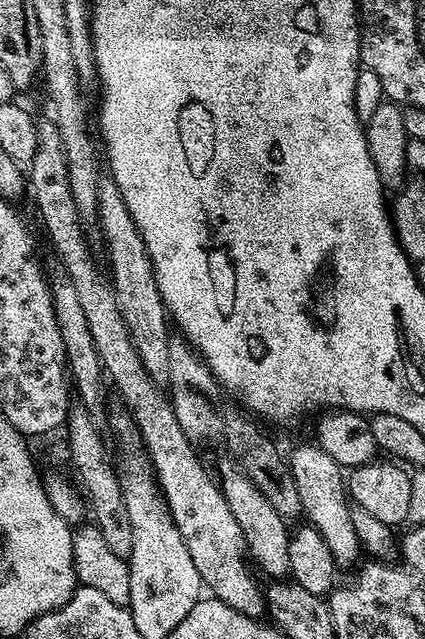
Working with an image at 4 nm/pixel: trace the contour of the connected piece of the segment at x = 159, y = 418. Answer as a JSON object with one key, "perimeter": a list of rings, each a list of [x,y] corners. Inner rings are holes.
{"perimeter":[[[41,121],[36,128],[36,151],[26,170],[26,186],[44,221],[44,230],[56,249],[55,257],[70,276],[74,292],[78,292],[78,300],[82,304],[82,312],[86,312],[86,324],[90,324],[90,336],[94,336],[94,348],[104,366],[104,373],[111,385],[112,382],[116,385],[125,402],[123,405],[132,415],[140,439],[144,441],[148,459],[152,462],[160,493],[164,495],[164,502],[172,513],[178,532],[182,532],[182,540],[186,540],[190,560],[194,560],[194,568],[198,568],[198,576],[207,593],[246,616],[263,619],[266,614],[266,594],[262,586],[260,590],[252,575],[254,570],[246,553],[242,528],[230,512],[220,486],[204,471],[192,447],[195,445],[182,432],[182,424],[178,424],[178,416],[174,416],[174,408],[165,391],[150,377],[146,368],[142,368],[138,348],[134,348],[134,340],[130,340],[130,328],[126,328],[126,320],[122,320],[122,312],[118,312],[116,291],[112,289],[109,275],[100,271],[88,247],[88,238],[83,230],[85,227],[75,207],[73,193],[70,192],[67,172],[66,152],[62,148],[62,136],[58,134],[55,121]]]}

